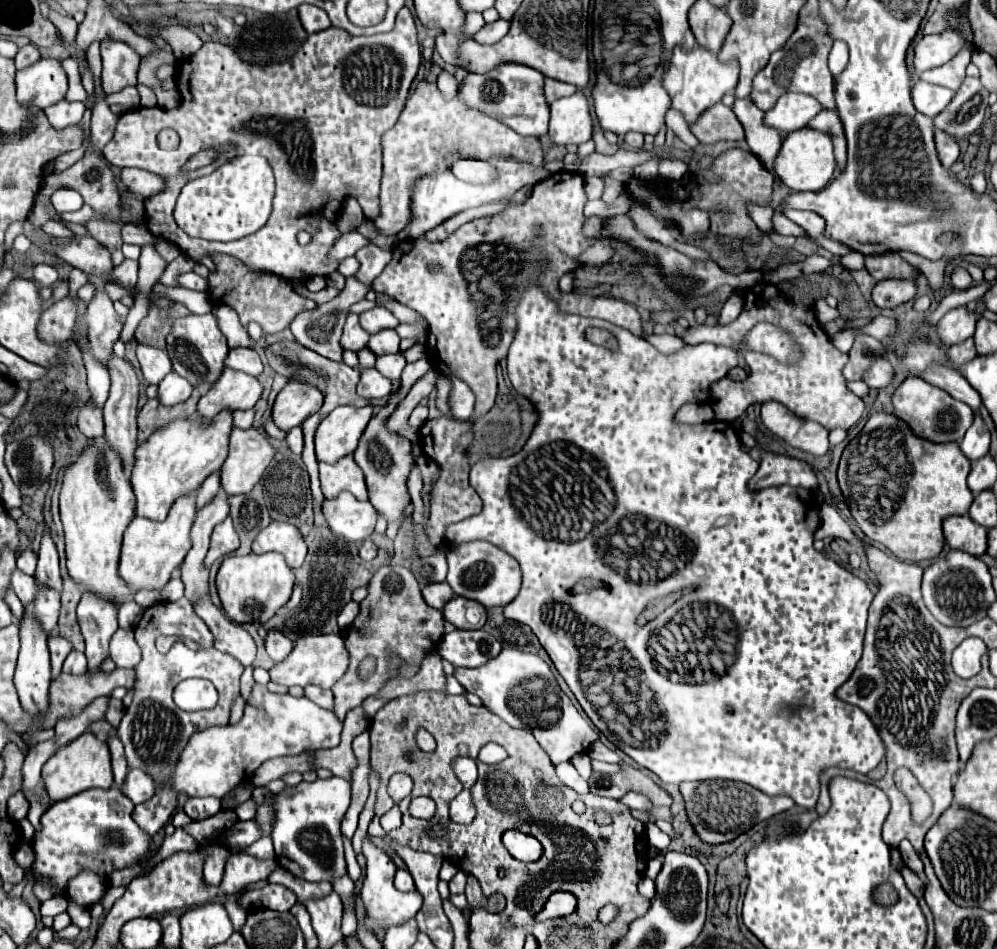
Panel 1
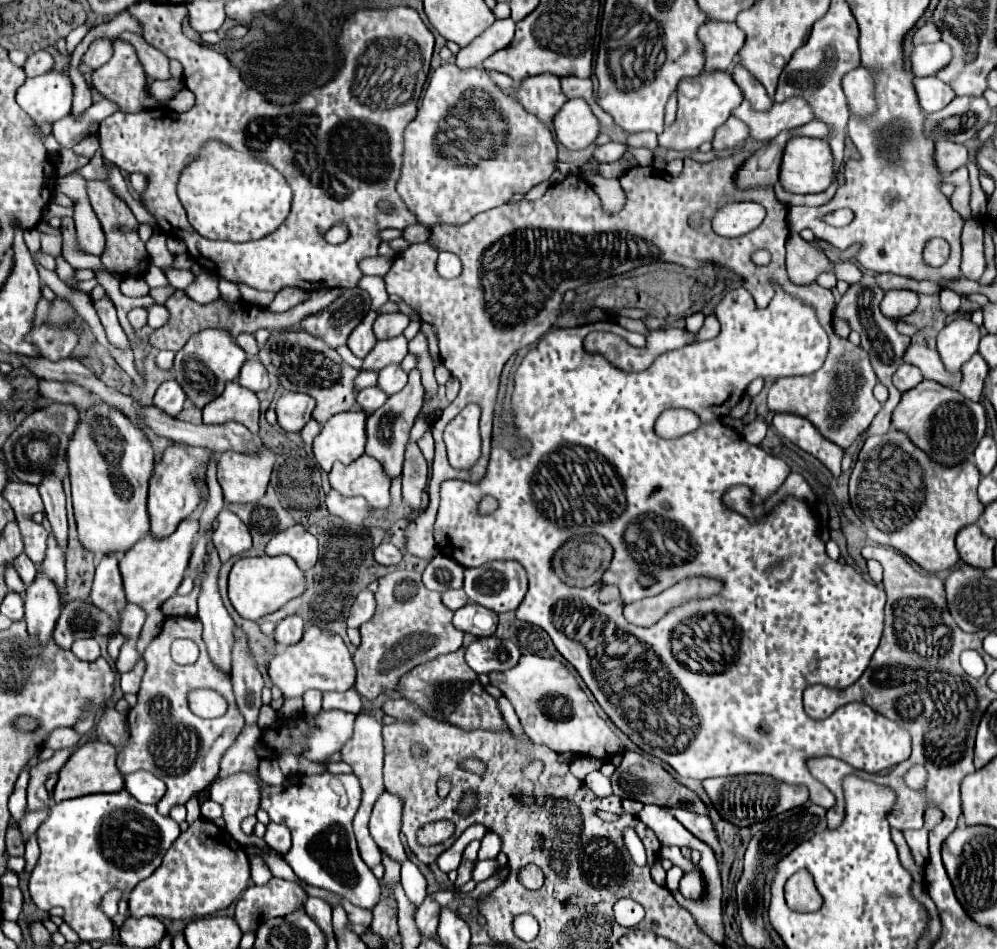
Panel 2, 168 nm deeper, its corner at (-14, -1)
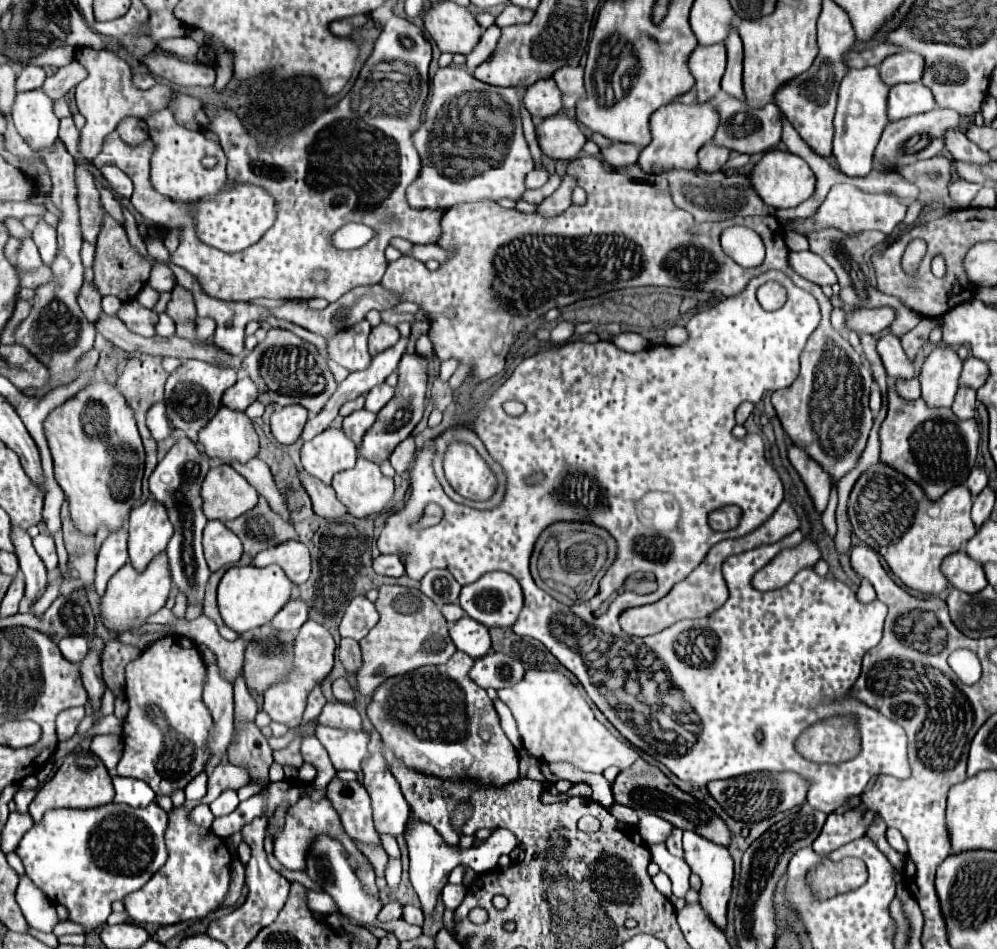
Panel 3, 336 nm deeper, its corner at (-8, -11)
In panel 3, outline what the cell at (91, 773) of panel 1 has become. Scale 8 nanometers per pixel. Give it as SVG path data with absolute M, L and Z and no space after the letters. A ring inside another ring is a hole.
M72 751L70 755L66 755L56 775L48 783L44 783L44 787L38 791L38 795L30 803L30 815L38 823L48 809L56 809L56 807L90 809L90 807L106 805L112 799L114 799L114 785L100 757L96 757L92 751Z

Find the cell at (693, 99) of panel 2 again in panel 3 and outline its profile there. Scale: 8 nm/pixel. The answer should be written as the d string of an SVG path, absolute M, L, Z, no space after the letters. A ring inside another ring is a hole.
M712 101L700 105L682 105L682 103L668 103L660 107L650 117L652 127L652 141L640 153L638 165L644 171L666 171L666 169L694 169L698 165L698 149L712 141L716 129L720 125L720 113Z

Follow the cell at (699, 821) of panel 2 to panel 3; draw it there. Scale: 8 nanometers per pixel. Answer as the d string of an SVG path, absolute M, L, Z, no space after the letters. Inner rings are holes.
M684 831L684 859L690 865L690 869L700 875L702 879L702 889L700 889L700 903L710 915L710 919L724 929L726 927L726 905L730 899L730 889L732 889L732 879L734 879L734 861L724 845L712 843L706 837L694 833L694 831Z

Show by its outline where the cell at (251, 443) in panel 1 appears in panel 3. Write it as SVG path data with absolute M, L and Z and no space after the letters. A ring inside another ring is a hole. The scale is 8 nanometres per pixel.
M230 465L212 467L202 483L204 515L208 519L230 521L254 509L258 503L256 489Z

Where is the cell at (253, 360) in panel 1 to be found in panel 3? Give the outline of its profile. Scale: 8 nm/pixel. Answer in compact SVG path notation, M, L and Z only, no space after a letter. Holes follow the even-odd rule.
M242 377L236 381L234 387L230 387L224 397L222 403L230 409L238 409L238 411L246 411L246 407L250 403L254 403L258 397L258 389L256 385L250 381L250 377Z

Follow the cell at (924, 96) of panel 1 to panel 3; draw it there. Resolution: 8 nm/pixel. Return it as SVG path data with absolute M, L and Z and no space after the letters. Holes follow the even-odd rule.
M900 83L890 87L890 95L888 95L890 121L926 113L934 107L936 107L934 95L922 83Z

